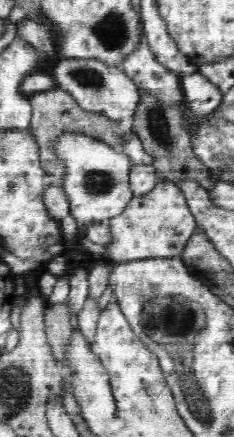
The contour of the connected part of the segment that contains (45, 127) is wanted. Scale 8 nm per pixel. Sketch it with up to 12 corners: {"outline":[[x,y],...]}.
{"outline":[[66,90],[35,92],[28,130],[46,174],[64,180],[54,141],[90,135],[124,152],[120,122],[82,109]]}

